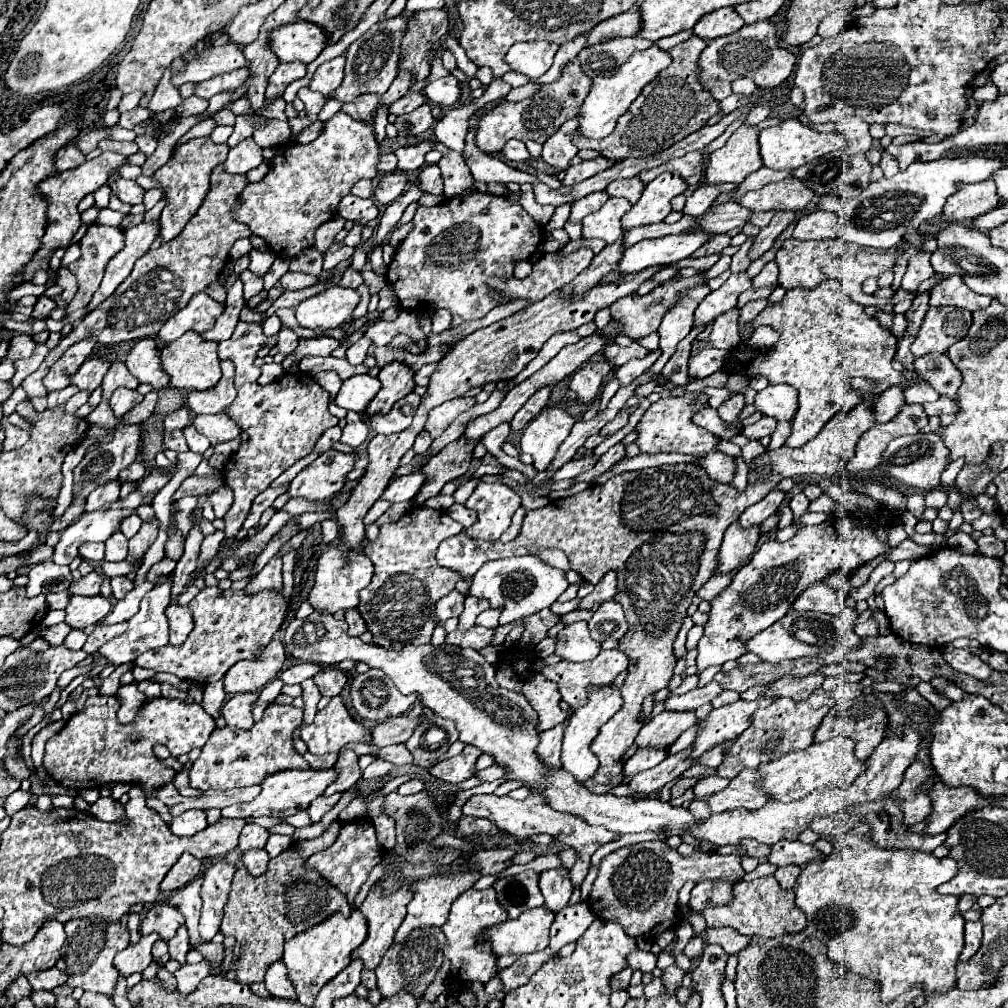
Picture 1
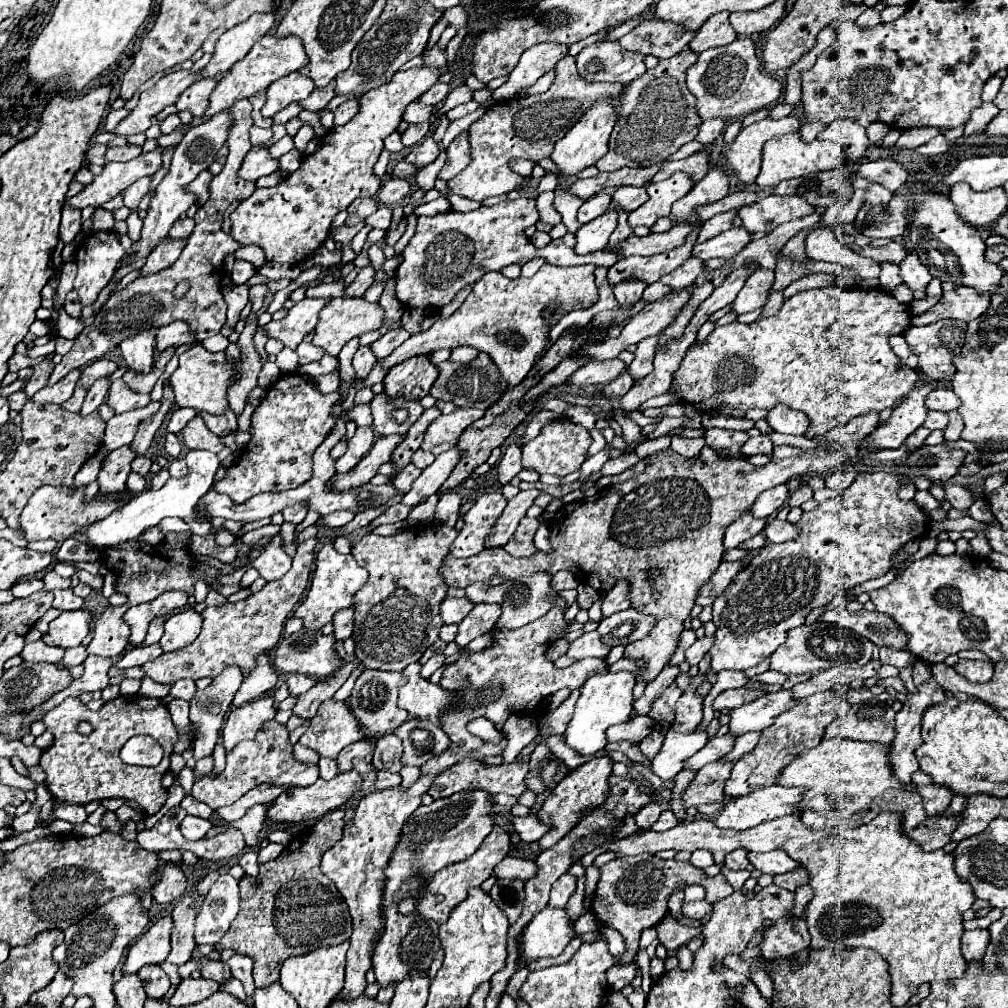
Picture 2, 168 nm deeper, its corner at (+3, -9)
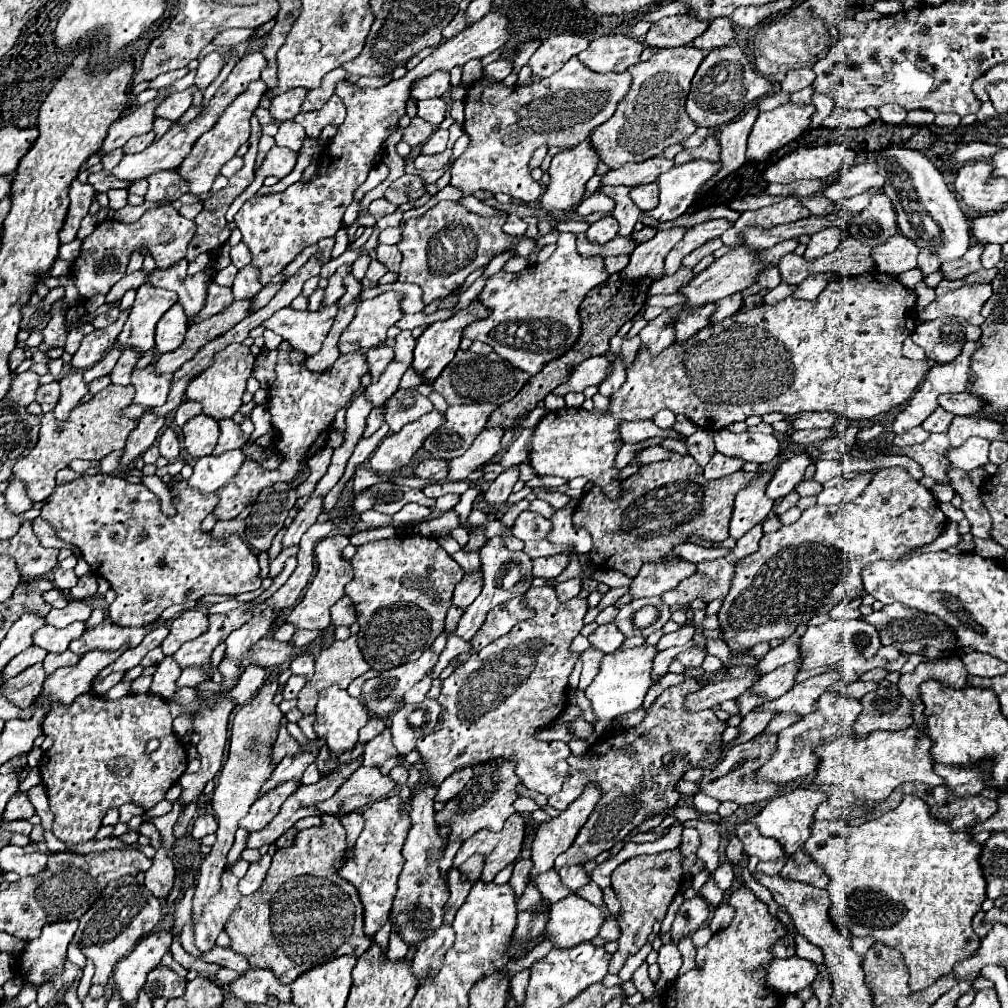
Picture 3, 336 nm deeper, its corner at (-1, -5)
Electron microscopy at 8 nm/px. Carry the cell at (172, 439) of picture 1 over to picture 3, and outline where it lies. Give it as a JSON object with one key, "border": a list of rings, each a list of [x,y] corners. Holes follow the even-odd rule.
{"border":[[[165,429],[161,439],[159,439],[159,451],[165,459],[173,461],[179,457],[179,451],[181,451],[181,445],[179,445],[179,439],[177,439],[177,433],[173,429]]]}

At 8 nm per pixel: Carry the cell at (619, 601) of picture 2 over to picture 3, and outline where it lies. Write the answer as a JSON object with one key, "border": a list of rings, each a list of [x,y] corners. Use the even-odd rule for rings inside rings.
{"border":[[[677,559],[677,561],[667,561],[663,565],[655,563],[645,563],[637,577],[629,585],[629,595],[633,599],[641,597],[659,597],[665,591],[675,589],[685,577],[695,573],[695,563]]]}

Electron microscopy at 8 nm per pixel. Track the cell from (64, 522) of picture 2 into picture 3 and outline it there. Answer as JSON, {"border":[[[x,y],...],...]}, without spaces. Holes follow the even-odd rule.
{"border":[[[101,473],[59,483],[45,501],[41,517],[55,529],[55,535],[65,543],[79,547],[91,571],[105,577],[111,583],[111,589],[115,589],[117,599],[109,607],[111,623],[119,627],[139,627],[157,619],[163,609],[175,603],[199,601],[209,593],[239,595],[261,587],[257,555],[241,537],[233,535],[227,543],[217,543],[209,537],[209,533],[201,531],[201,521],[215,509],[217,495],[197,493],[181,483],[177,503],[177,515],[165,517],[159,509],[159,497],[143,483],[129,483],[123,477],[109,477]]]}

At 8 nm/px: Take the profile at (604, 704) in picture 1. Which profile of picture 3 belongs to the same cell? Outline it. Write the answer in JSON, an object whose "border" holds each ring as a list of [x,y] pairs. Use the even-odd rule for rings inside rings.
{"border":[[[641,645],[641,647],[635,647],[635,649],[625,649],[621,653],[603,657],[597,677],[593,679],[593,683],[585,691],[585,697],[591,701],[591,709],[597,717],[597,721],[593,723],[597,735],[605,733],[611,727],[615,717],[619,717],[623,713],[637,711],[643,705],[643,697],[649,691],[649,687],[653,685],[651,663],[653,663],[655,653],[657,653],[655,647]]]}

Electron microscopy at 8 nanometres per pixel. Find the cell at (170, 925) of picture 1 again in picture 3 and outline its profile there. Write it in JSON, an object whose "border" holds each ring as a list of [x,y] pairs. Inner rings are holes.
{"border":[[[161,929],[143,937],[137,947],[117,963],[113,979],[123,1003],[133,1003],[137,999],[137,993],[145,985],[147,973],[161,963],[161,957],[169,951],[169,947],[171,931]]]}

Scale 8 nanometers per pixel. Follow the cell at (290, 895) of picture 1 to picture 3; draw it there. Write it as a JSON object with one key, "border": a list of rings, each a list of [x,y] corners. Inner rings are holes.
{"border":[[[321,815],[321,825],[299,831],[289,849],[277,849],[271,861],[271,867],[261,883],[261,887],[243,897],[239,907],[229,917],[225,931],[231,937],[231,949],[243,953],[249,959],[253,969],[271,969],[283,985],[291,983],[303,971],[331,961],[339,955],[361,955],[369,949],[371,941],[363,935],[363,907],[353,885],[335,875],[343,851],[347,847],[347,835],[341,819],[337,815]]]}

